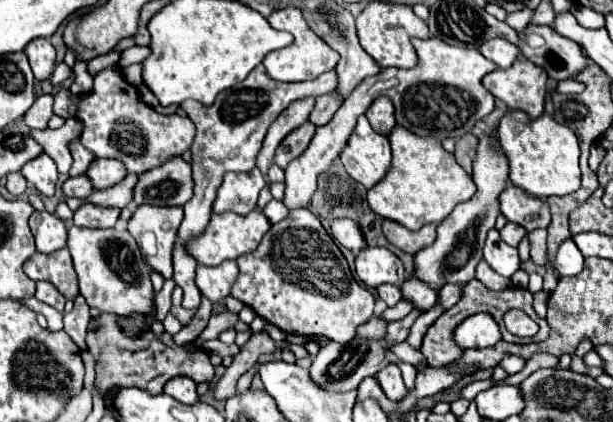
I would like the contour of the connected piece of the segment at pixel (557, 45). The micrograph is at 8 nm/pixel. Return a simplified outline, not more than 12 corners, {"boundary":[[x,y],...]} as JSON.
{"boundary":[[529,24],[517,46],[553,80],[567,80],[587,60],[577,42]]}

